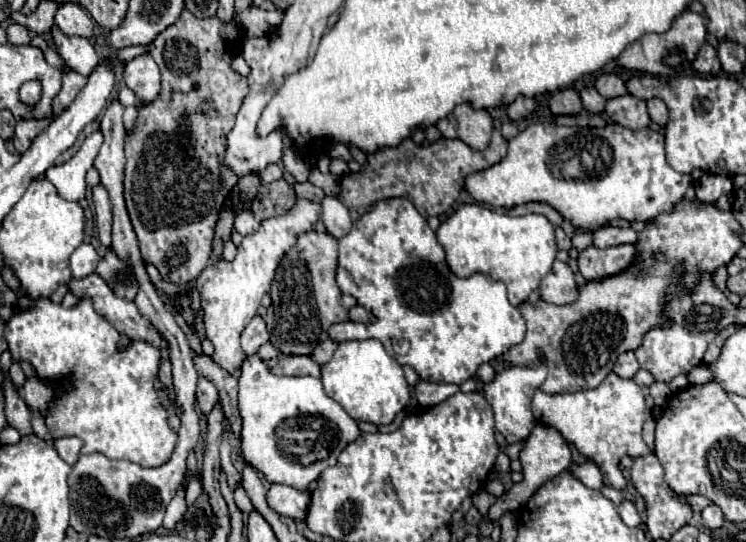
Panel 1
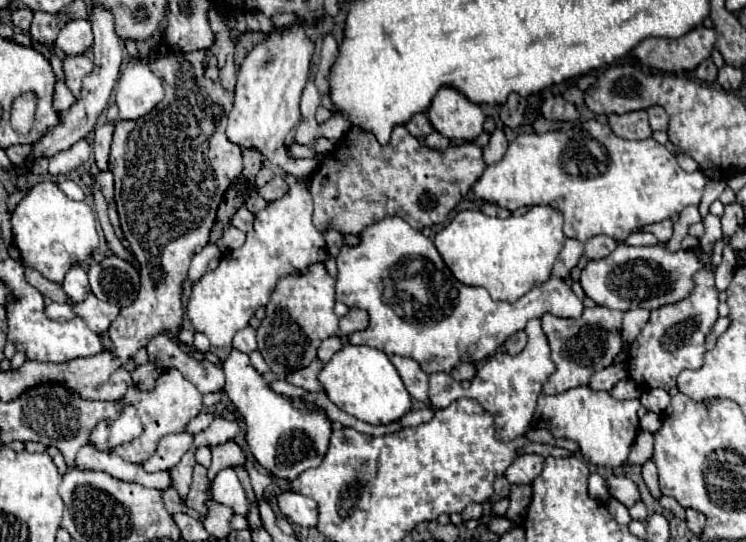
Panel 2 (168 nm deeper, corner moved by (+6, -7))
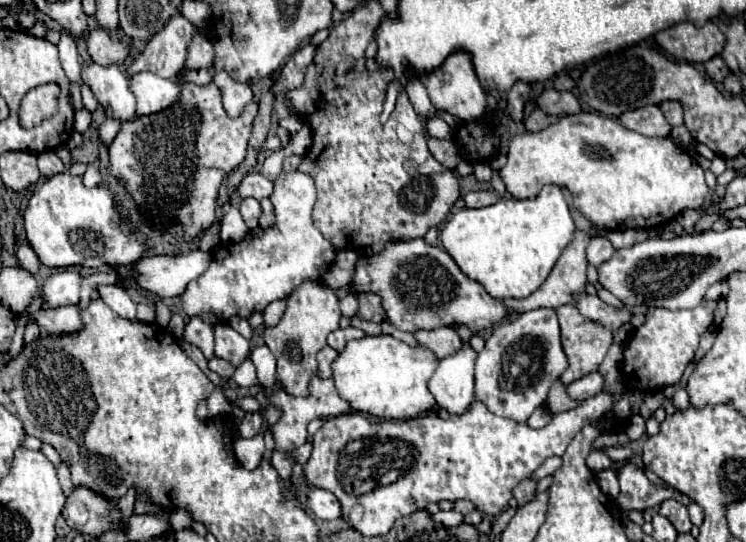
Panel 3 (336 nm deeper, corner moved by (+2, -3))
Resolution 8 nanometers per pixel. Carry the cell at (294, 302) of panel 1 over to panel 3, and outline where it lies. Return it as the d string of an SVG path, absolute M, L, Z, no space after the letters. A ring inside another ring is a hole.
M311 279L287 297L287 309L281 323L265 329L265 345L277 359L277 379L281 383L281 389L285 389L289 395L309 395L309 381L317 373L315 355L327 345L327 335L339 327L339 319L341 311L335 293L329 287L321 285L317 279Z

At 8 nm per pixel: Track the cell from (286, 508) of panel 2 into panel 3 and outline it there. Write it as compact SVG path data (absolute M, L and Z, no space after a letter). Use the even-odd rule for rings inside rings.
M313 489L309 495L307 495L307 505L309 509L319 517L319 519L325 519L325 521L331 521L331 519L339 519L341 513L341 503L339 499L331 493L331 491L325 491L325 489Z

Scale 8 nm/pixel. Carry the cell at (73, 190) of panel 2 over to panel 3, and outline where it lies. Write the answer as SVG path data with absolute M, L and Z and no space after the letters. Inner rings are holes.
M95 159L93 163L89 163L89 165L87 165L87 171L85 171L83 179L85 179L85 185L87 185L87 187L95 187L95 185L99 185L99 183L101 183L103 175L101 175L99 159Z

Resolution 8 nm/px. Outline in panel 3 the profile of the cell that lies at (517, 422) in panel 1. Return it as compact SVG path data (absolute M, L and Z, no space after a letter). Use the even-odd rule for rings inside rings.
M535 309L493 327L491 337L485 341L477 357L475 395L499 417L525 423L529 415L545 403L551 385L567 369L567 355L561 347L561 333L553 309Z

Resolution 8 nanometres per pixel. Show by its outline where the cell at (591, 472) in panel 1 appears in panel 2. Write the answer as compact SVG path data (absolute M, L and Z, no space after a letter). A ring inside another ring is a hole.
M591 473L589 475L589 495L601 503L605 503L609 499L609 491L607 491L607 485L603 481L601 475L597 473Z

